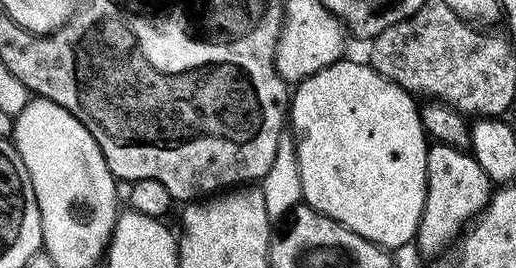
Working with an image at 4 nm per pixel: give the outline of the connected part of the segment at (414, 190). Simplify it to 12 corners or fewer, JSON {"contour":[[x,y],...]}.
{"contour":[[342,58],[287,116],[301,199],[372,244],[416,237],[418,101]]}

